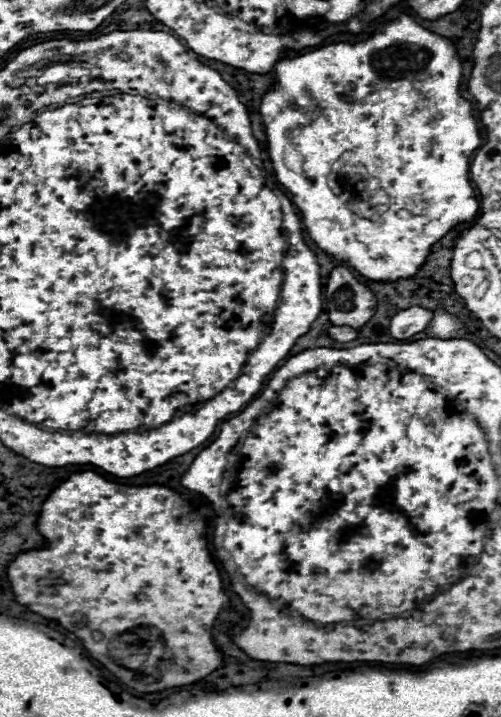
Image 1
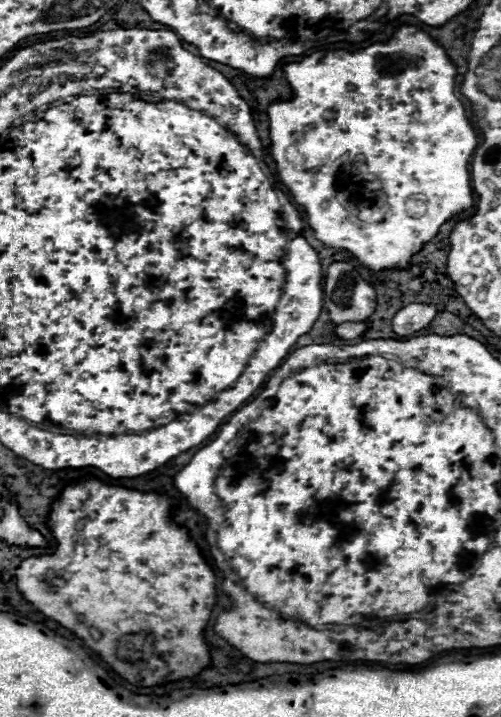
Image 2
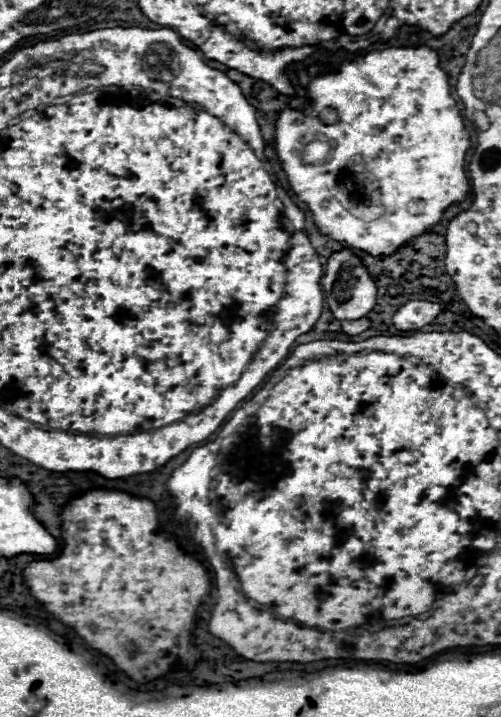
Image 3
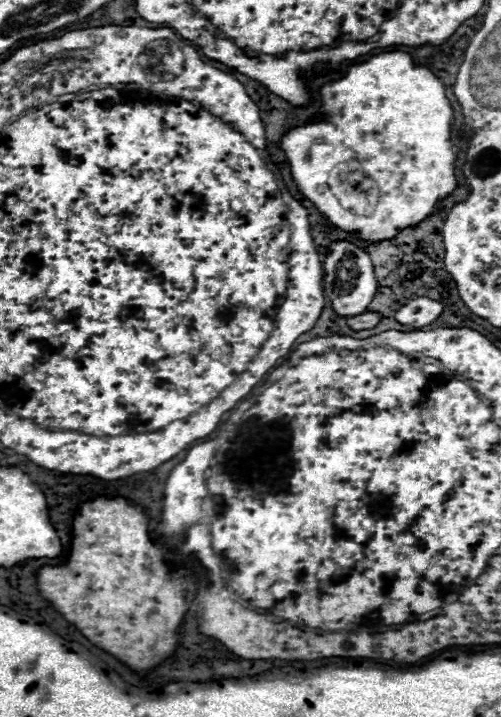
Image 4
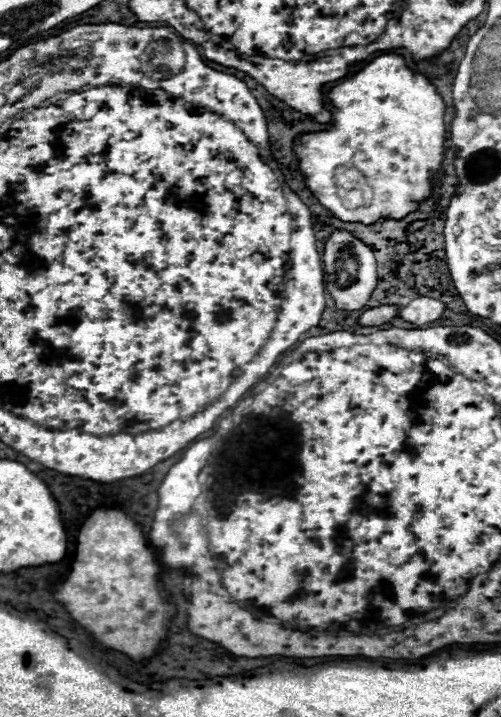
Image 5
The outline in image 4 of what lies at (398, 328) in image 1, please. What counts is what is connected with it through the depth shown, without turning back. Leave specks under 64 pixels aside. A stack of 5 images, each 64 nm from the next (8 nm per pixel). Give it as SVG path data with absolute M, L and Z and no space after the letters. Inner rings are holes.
M414 298L410 300L406 306L402 306L396 312L396 320L404 326L412 326L412 328L422 328L430 322L434 322L440 314L442 314L442 304L436 300L428 300L428 298Z

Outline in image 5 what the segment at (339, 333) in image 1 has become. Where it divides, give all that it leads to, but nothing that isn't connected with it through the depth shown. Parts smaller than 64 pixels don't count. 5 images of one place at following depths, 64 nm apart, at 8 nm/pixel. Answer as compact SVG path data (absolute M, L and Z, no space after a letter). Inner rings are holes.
M380 306L380 308L372 308L366 310L360 318L358 324L360 326L380 326L384 322L388 322L390 318L396 316L396 306Z

